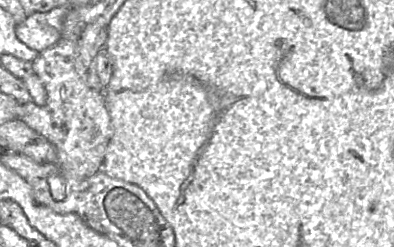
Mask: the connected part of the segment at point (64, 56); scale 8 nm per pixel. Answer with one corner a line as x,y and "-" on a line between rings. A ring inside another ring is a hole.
61,37
53,46
41,51
32,62
35,75
42,81
47,99
44,105
35,102
21,103
18,119
46,138
57,150
59,175
48,181
55,200
67,194
67,183
80,181
101,170
108,142
111,137
111,120
104,96
90,88
83,66
78,69
76,39

